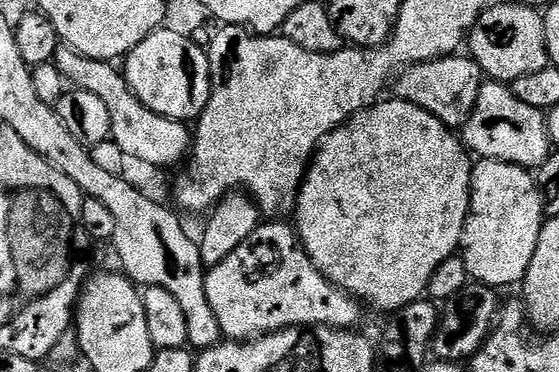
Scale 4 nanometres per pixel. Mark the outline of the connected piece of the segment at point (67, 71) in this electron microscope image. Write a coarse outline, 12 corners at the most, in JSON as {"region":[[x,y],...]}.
{"region":[[67,46],[54,63],[96,94],[124,155],[163,168],[189,155],[191,129],[155,114],[111,61]]}

